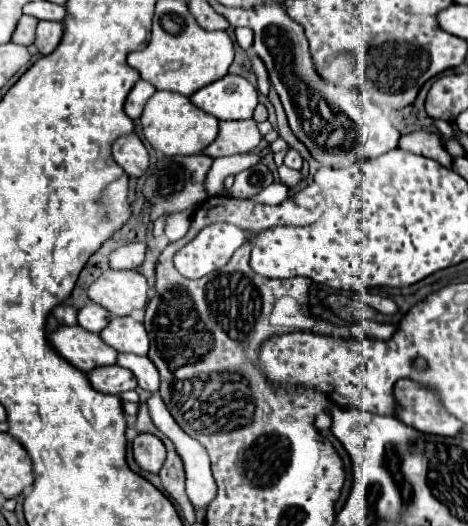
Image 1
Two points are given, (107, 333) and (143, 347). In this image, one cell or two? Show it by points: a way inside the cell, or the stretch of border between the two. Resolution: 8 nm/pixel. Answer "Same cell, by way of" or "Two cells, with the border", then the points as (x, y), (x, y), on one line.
Same cell, by way of (125, 340)

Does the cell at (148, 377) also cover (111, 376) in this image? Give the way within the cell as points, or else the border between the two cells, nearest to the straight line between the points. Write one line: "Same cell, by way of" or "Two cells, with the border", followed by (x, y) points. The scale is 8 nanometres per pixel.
Two cells, with the border (117, 364), (121, 367), (124, 367), (125, 369), (129, 369), (129, 371), (133, 373), (135, 379), (137, 380), (138, 386)

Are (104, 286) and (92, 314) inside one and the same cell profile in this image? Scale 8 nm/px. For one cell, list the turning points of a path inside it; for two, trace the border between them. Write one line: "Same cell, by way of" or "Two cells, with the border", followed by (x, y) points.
Two cells, with the border (90, 302), (97, 303), (97, 305), (104, 307), (105, 309), (107, 309), (107, 311), (109, 311), (109, 313)

